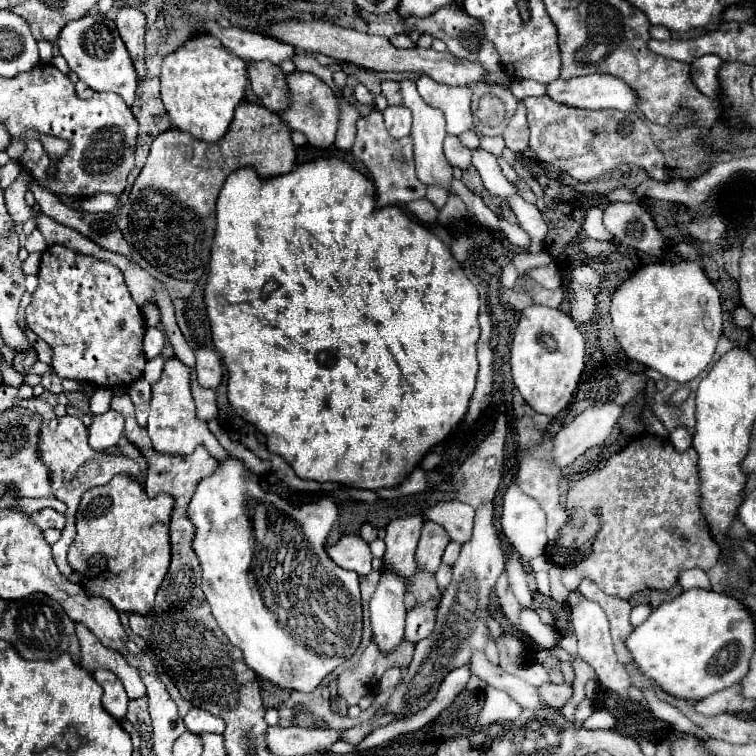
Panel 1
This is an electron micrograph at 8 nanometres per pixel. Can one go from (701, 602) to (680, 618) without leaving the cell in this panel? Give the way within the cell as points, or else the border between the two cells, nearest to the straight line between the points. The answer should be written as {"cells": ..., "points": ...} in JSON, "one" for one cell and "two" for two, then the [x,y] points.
{"cells":"one","points":[[693,615]]}

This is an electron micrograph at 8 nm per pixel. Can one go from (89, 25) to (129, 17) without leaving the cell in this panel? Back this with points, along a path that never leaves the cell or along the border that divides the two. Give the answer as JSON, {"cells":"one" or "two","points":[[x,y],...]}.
{"cells":"two","points":[[114,16],[120,36],[122,37],[122,40],[124,41],[126,48],[128,49],[134,68],[136,69],[139,81]]}

